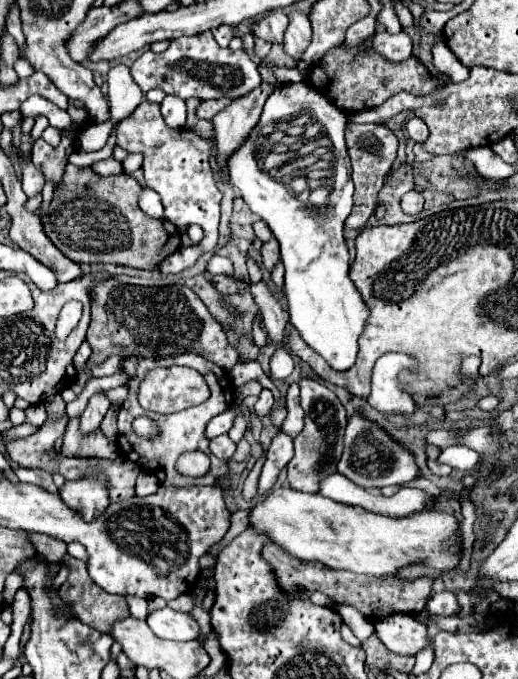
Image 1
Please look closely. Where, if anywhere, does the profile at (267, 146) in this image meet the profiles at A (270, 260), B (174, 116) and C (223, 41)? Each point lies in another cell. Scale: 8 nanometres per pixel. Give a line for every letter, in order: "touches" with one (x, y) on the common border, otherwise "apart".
A: touches (278, 246)
B: apart
C: apart

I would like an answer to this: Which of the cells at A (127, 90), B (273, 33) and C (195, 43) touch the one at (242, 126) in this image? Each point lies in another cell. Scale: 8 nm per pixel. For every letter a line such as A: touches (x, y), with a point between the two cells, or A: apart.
A: apart
B: apart
C: touches (247, 92)

